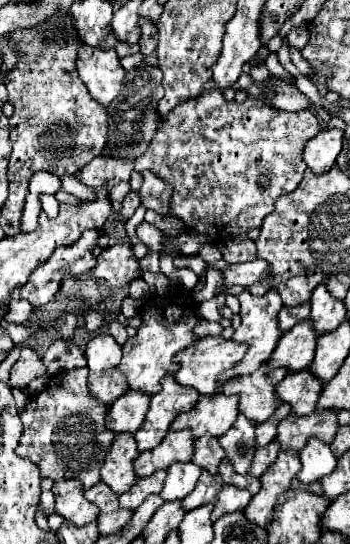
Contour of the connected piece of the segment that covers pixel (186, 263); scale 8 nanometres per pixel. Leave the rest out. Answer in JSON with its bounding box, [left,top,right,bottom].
[178,255,204,273]

